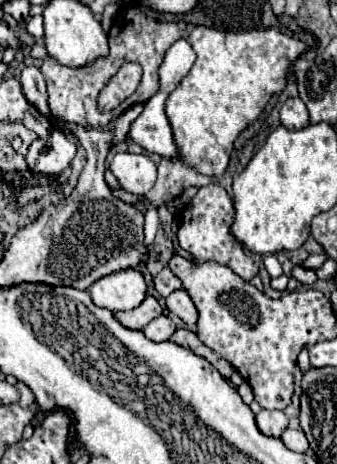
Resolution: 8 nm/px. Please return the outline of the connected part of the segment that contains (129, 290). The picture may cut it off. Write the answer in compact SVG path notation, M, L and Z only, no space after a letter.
M131 268L103 276L101 280L97 280L97 284L91 284L89 294L95 306L107 308L111 312L133 310L147 296L143 274Z

